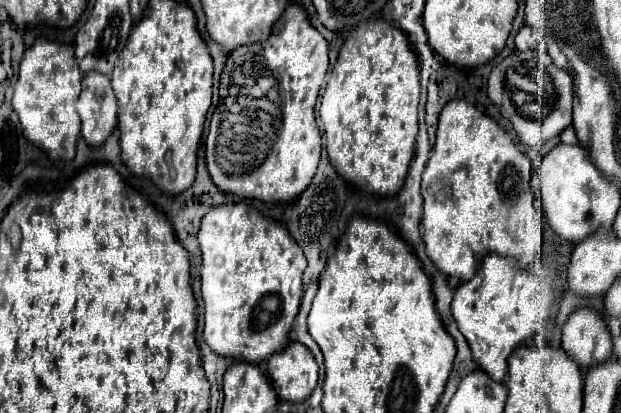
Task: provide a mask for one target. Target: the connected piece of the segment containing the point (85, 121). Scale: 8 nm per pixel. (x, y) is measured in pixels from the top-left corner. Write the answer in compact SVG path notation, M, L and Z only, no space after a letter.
M89 72L83 76L83 90L77 102L81 134L89 146L103 146L117 126L117 98L105 74Z

